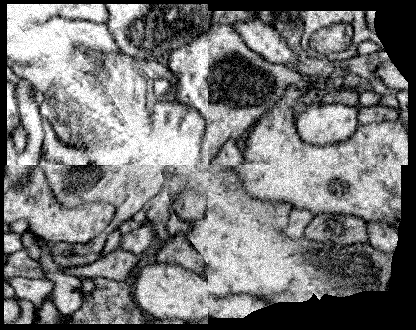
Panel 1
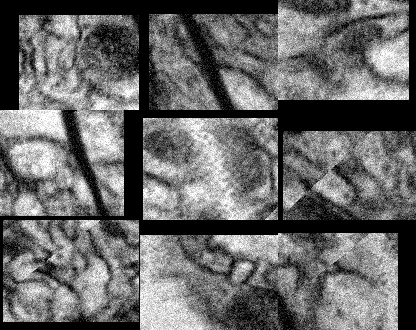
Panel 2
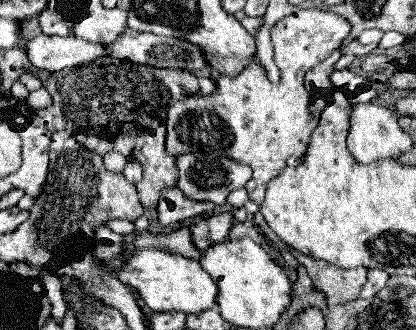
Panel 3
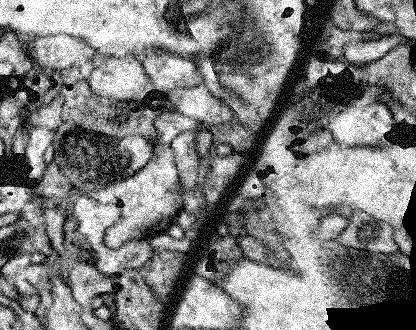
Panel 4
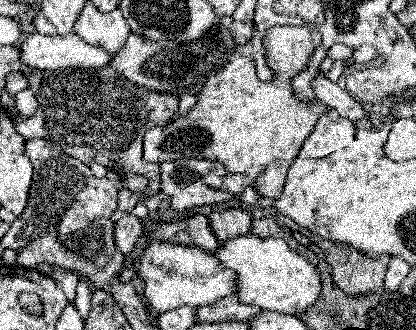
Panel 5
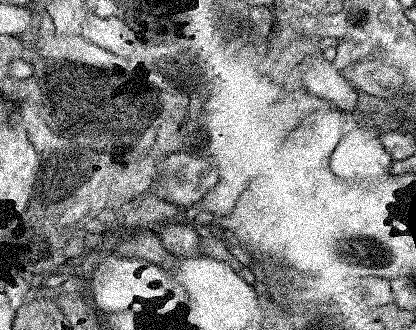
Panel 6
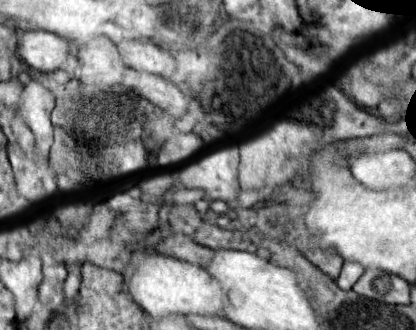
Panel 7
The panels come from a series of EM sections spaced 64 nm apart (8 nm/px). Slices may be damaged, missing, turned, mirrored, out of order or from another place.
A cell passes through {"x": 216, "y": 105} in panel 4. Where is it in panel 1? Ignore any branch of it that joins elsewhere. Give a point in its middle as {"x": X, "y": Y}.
{"x": 95, "y": 36}

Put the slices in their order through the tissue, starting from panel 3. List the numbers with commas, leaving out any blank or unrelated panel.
3, 5, 6, 1, 7, 2, 4

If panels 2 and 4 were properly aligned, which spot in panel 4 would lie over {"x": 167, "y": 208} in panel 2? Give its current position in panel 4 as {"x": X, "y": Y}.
{"x": 182, "y": 79}

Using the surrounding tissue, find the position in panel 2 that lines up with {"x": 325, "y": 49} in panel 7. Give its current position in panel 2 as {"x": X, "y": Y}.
{"x": 297, "y": 155}

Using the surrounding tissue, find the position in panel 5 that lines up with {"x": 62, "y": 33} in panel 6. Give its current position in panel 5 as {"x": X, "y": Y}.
{"x": 64, "y": 38}

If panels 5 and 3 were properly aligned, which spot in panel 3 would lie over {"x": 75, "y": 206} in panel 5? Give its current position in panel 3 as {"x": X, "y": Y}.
{"x": 97, "y": 204}

